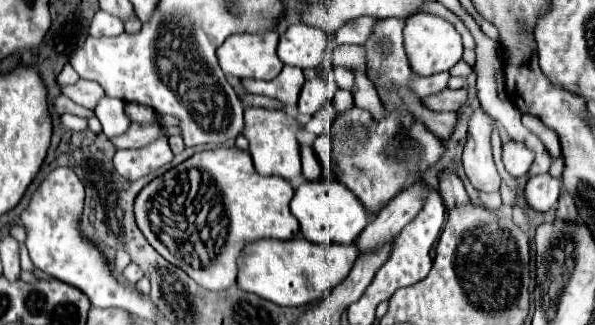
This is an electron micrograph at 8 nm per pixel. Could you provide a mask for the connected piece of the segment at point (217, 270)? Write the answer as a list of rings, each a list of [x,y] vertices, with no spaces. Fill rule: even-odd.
[[[236,147],[206,149],[194,153],[190,159],[168,169],[164,175],[154,177],[134,201],[134,217],[138,229],[144,233],[148,243],[172,265],[182,269],[198,285],[208,291],[224,291],[236,285],[236,259],[246,243],[258,239],[294,239],[298,235],[298,221],[290,213],[290,199],[294,195],[292,185],[282,177],[258,175],[252,157]],[[218,207],[218,215],[210,215]]]

